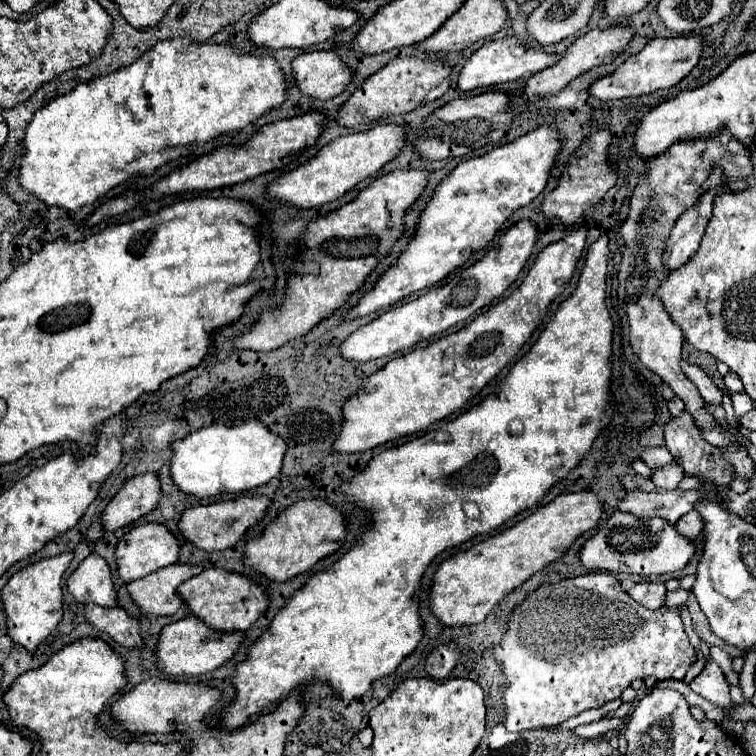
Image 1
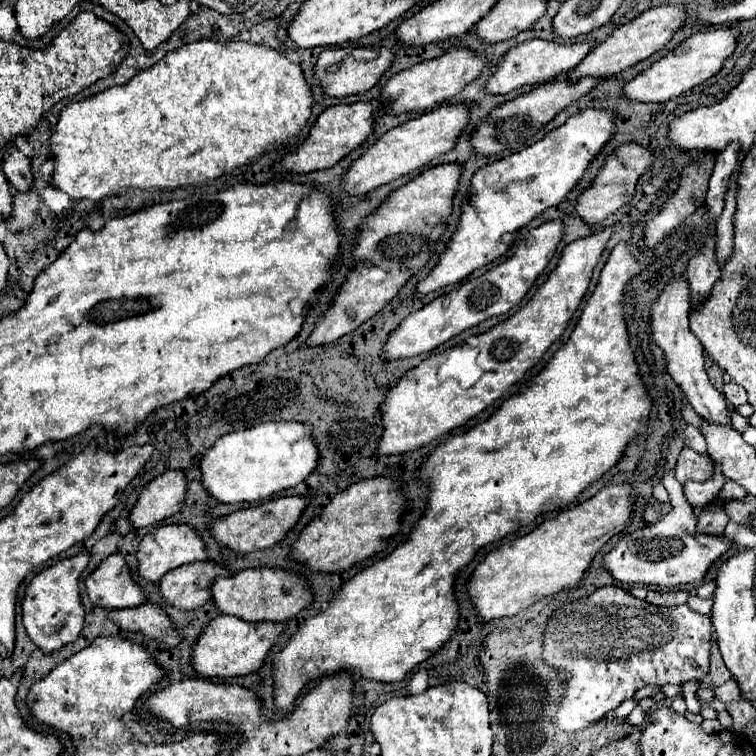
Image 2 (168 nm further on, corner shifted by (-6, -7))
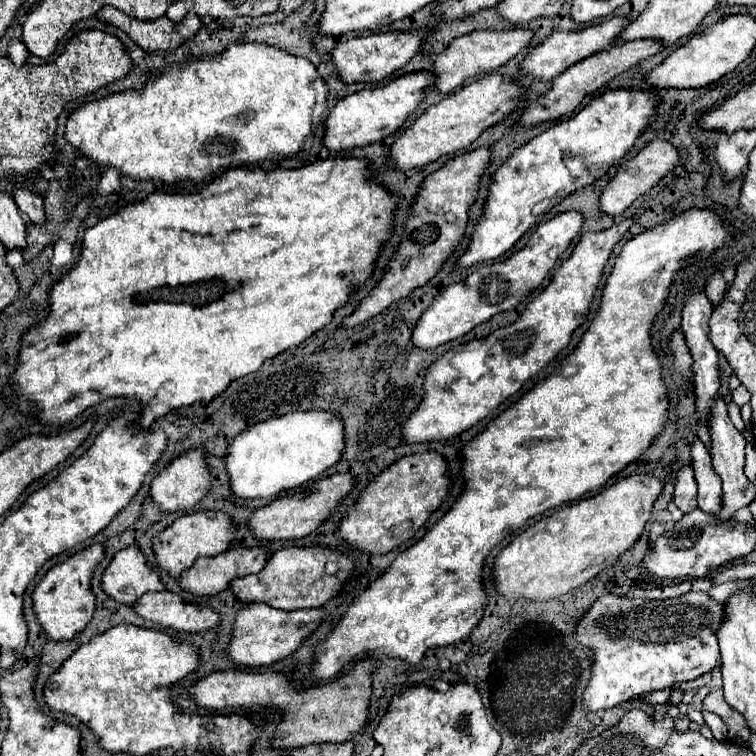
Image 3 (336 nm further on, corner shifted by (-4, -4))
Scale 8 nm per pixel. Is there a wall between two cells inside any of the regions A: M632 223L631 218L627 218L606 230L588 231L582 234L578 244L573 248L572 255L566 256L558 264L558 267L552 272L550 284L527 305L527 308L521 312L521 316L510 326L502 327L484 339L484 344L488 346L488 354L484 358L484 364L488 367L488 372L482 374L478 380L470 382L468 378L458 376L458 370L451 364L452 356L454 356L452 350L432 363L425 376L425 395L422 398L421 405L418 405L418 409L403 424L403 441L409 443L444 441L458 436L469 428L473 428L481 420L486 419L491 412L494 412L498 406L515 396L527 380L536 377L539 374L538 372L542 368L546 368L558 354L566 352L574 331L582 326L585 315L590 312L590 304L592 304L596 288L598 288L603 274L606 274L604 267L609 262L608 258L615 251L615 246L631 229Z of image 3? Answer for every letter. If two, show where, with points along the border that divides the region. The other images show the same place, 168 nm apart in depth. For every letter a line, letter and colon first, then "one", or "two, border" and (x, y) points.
A: one

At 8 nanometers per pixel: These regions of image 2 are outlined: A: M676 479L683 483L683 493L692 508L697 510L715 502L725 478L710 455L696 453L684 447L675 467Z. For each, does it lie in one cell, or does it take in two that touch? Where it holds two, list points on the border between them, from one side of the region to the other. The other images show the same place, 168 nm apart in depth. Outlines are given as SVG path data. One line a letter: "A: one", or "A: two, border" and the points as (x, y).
A: two, border (717, 468), (714, 471), (714, 475), (705, 481), (690, 479), (683, 484)

